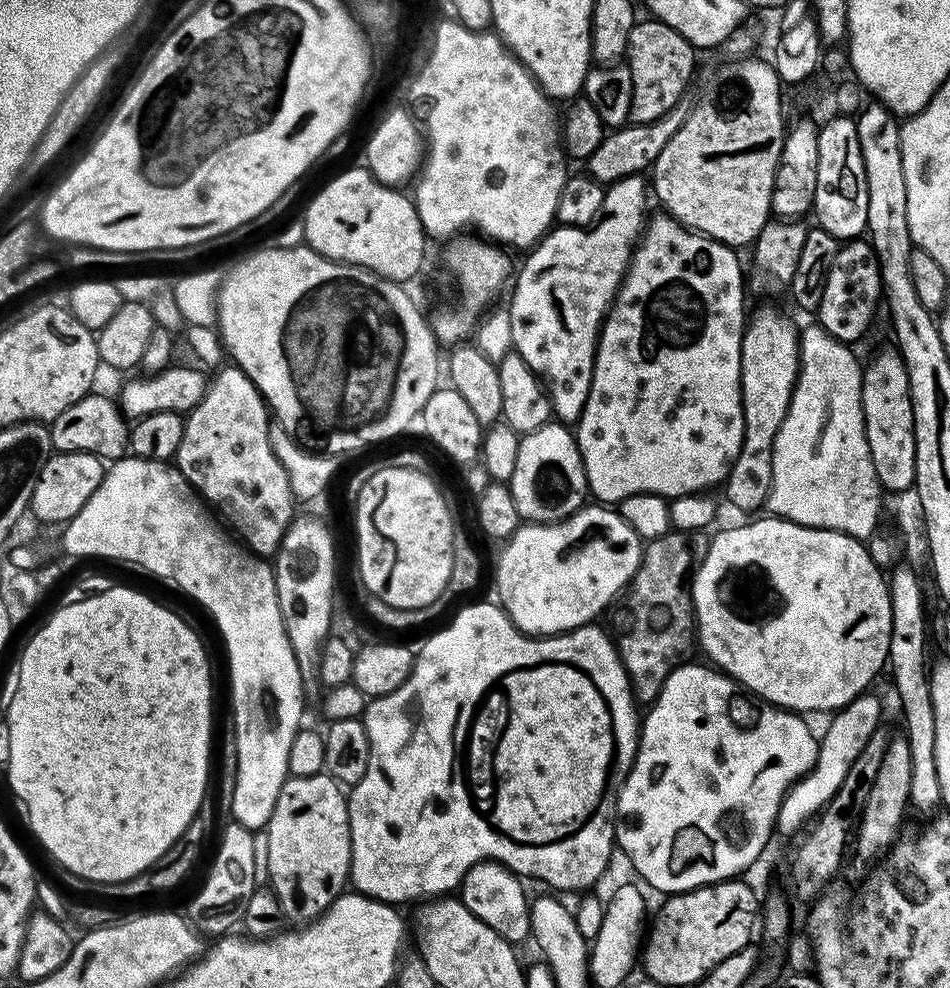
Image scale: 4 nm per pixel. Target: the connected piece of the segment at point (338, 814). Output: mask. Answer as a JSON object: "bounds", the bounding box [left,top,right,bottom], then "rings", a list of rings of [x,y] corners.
{"bounds":[266,774,352,918],"rings":[[[327,774],[318,776],[289,775],[278,794],[278,802],[274,806],[274,814],[270,814],[268,819],[266,835],[268,835],[268,876],[272,879],[268,880],[270,881],[270,887],[276,892],[276,896],[284,896],[284,903],[280,905],[282,911],[288,908],[284,916],[292,912],[296,918],[303,918],[303,916],[317,918],[327,912],[328,907],[345,891],[346,885],[350,880],[350,869],[352,867],[352,825],[350,823],[350,804],[346,799],[345,789]]]}

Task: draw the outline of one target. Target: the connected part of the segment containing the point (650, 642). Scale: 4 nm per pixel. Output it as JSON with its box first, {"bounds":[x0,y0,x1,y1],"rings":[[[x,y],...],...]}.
{"bounds":[614,530,698,706],"rings":[[[670,530],[665,536],[647,541],[643,545],[641,564],[622,596],[624,609],[620,612],[620,625],[616,628],[614,643],[628,675],[632,699],[640,706],[655,704],[668,675],[691,657],[688,655],[692,648],[694,652],[696,617],[692,611],[690,577],[698,564],[698,552],[696,556],[696,544],[691,538],[693,537],[687,531]]]}

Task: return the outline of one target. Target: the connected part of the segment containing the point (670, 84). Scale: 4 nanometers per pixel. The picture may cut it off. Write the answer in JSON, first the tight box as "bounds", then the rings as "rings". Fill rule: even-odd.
{"bounds":[626,19,697,124],"rings":[[[641,19],[633,24],[626,45],[626,63],[632,72],[632,81],[634,82],[631,119],[636,124],[650,124],[662,118],[685,95],[686,91],[684,90],[688,86],[688,79],[692,76],[692,67],[696,64],[695,55],[697,55],[693,46],[688,44],[682,34],[676,33],[660,19],[647,19]]]}

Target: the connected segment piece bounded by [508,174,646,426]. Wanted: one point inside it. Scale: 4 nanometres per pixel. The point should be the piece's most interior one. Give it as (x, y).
(562, 293)

